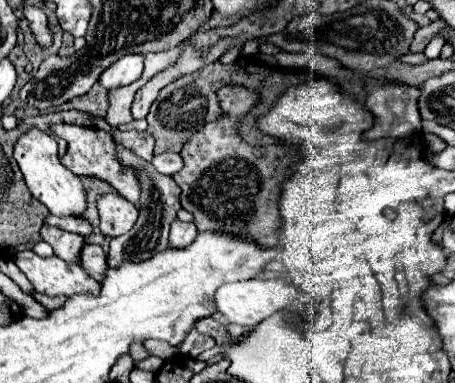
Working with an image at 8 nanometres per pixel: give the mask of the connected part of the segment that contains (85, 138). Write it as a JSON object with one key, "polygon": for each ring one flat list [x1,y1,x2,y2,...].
{"polygon":[[51,124,51,132,67,142,67,154,63,156,61,164,71,170,77,176,91,176,99,178,107,184,113,186,115,192,119,192,125,200,137,204,139,202,139,182,135,180,133,172,127,172,121,164,115,160,115,142,109,132,99,130,99,128,85,128,85,126,75,126,75,124]]}

